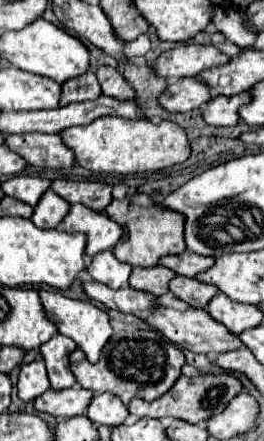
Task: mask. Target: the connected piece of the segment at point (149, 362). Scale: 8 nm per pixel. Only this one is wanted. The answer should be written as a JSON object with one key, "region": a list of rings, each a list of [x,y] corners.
{"region":[[[134,328],[126,332],[114,332],[114,336],[102,348],[100,360],[96,364],[90,364],[82,354],[82,350],[74,350],[70,354],[72,374],[76,376],[76,382],[82,388],[94,392],[112,392],[124,404],[128,404],[132,398],[142,398],[148,402],[160,398],[178,380],[182,364],[184,364],[184,354],[180,352],[180,348],[168,342],[160,332],[134,330]]]}

